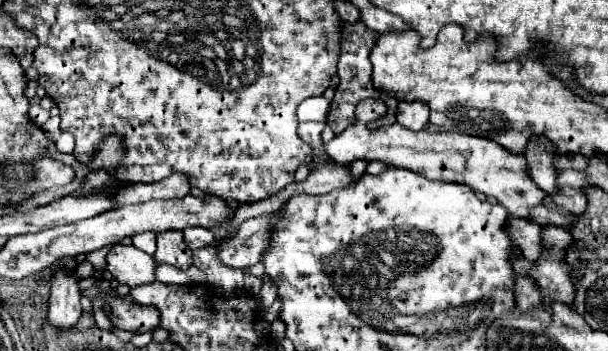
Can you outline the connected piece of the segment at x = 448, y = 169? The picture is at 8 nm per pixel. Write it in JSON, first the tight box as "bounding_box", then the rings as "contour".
{"bounding_box":[324,123,546,221],"contour":[[[356,123],[330,143],[324,143],[324,151],[330,153],[330,159],[338,159],[340,163],[352,163],[354,159],[382,161],[386,165],[410,169],[426,179],[468,185],[474,191],[496,197],[498,203],[510,211],[510,215],[528,221],[530,209],[542,205],[546,199],[546,193],[530,179],[524,155],[510,155],[510,151],[504,151],[490,139],[478,139],[456,131],[410,131],[398,123],[370,131],[366,125]]]}

